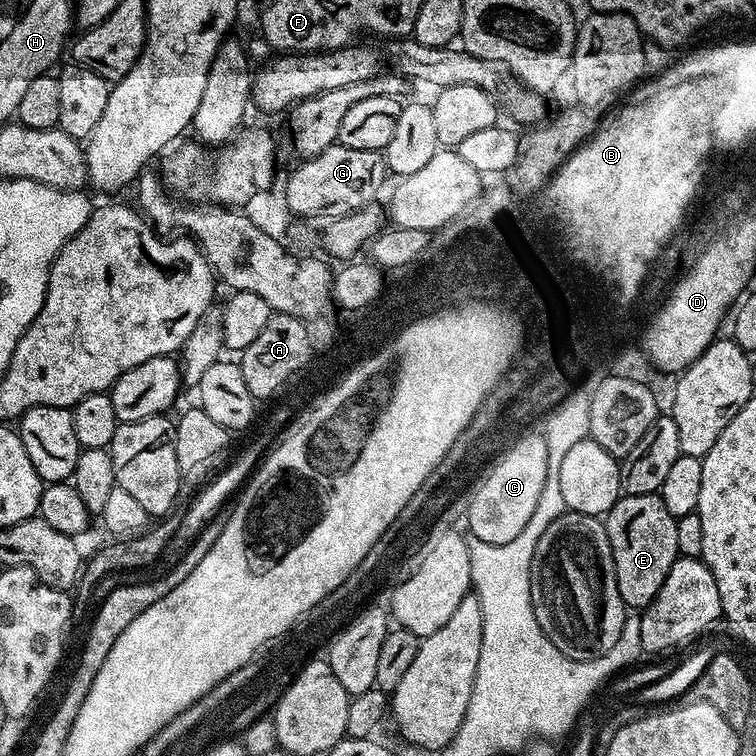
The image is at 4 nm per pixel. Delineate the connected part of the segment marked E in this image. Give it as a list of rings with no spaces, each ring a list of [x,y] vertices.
[[[621,495],[614,507],[606,513],[608,541],[618,578],[618,594],[625,609],[643,610],[658,594],[670,566],[680,556],[678,550],[677,517],[666,510],[659,495]]]

